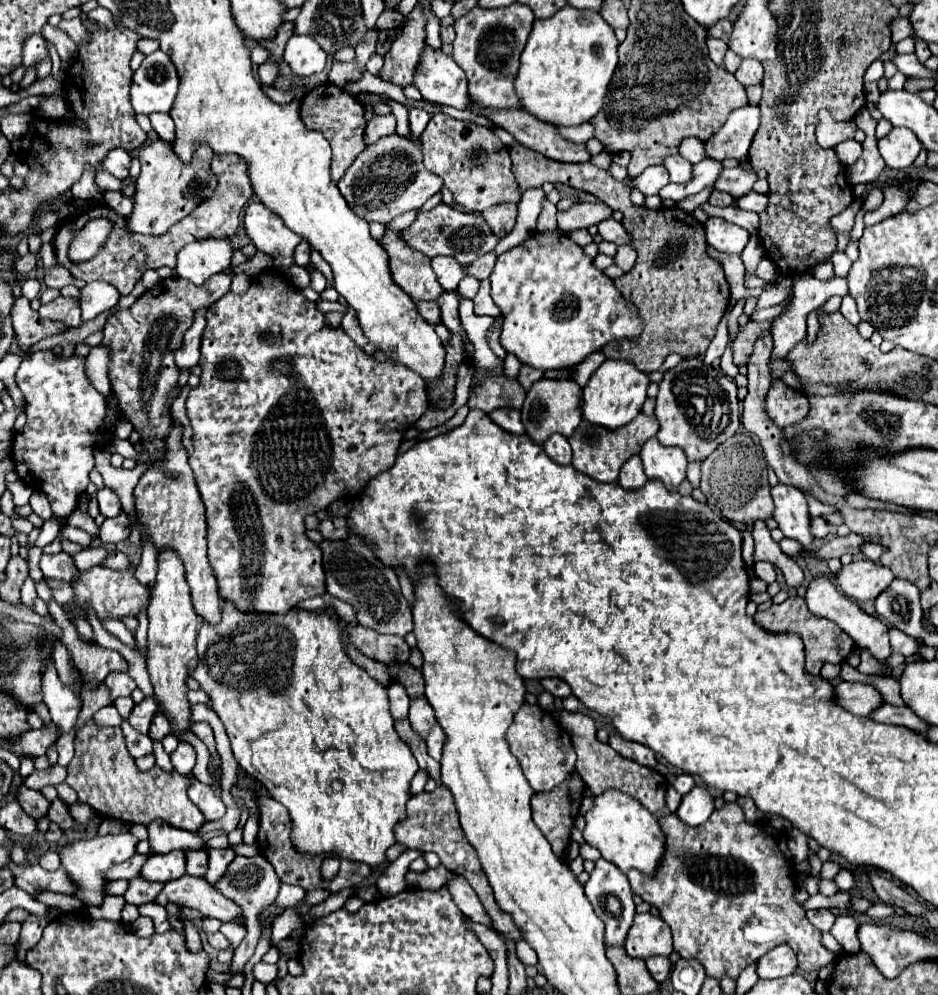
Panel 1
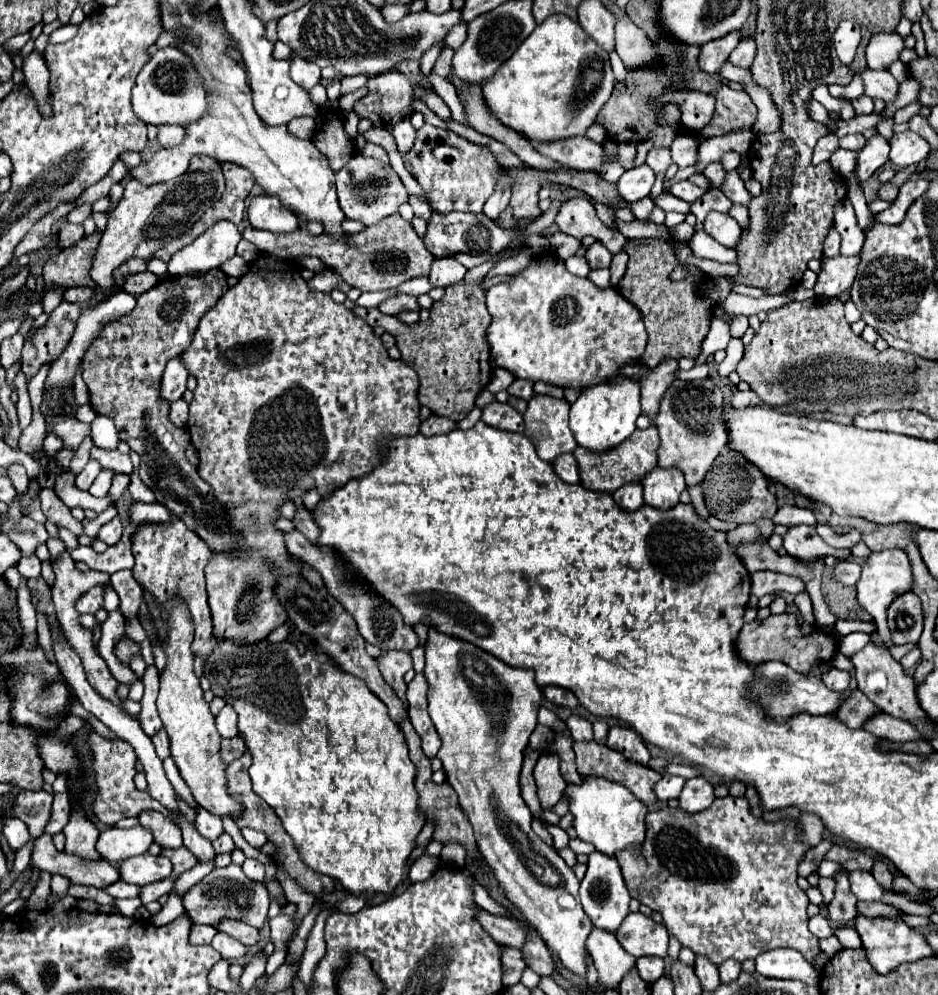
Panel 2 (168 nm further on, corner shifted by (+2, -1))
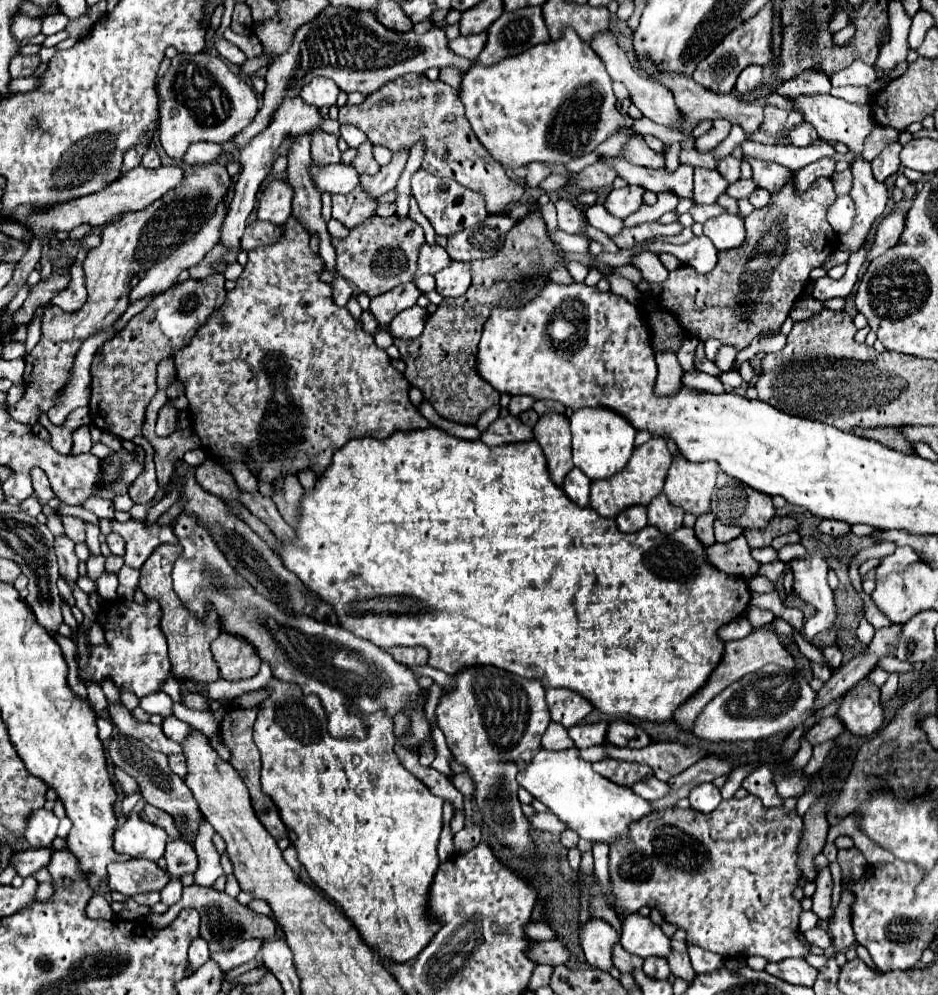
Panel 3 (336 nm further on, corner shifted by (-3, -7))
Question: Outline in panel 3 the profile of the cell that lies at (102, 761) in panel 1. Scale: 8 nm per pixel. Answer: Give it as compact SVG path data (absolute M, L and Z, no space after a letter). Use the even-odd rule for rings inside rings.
M115 767L115 779L117 779L117 783L121 785L121 791L123 791L125 797L127 797L127 795L133 795L133 793L139 793L139 785L137 785L137 781L135 781L133 777L125 775L123 769Z

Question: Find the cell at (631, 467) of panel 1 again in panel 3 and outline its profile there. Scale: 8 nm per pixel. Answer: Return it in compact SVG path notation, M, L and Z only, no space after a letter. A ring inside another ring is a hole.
M631 505L629 509L621 511L615 521L617 521L617 527L623 533L639 531L639 529L643 529L647 525L647 509L643 505Z

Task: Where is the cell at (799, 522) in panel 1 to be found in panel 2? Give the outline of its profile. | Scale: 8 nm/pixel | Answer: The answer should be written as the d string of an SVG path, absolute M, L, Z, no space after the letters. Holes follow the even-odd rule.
M810 525L790 527L788 535L784 537L784 549L788 555L792 555L794 559L804 561L804 563L812 563L812 561L826 557L826 555L832 555L843 560L852 556L850 549L830 547L824 539L820 539L816 529Z

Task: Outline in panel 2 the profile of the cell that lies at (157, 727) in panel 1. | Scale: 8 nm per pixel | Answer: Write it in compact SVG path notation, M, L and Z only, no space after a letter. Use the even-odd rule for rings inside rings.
M164 729L152 737L152 743L154 743L156 753L158 753L158 757L160 757L160 759L170 757L170 741L168 741L168 735L166 735L166 731L164 731Z

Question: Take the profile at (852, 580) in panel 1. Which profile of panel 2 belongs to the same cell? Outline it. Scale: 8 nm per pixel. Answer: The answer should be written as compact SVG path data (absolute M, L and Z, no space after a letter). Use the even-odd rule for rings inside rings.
M886 549L880 553L872 553L864 565L862 565L862 577L856 583L858 589L858 603L874 617L876 625L878 625L879 635L886 641L888 648L894 646L890 637L890 629L887 624L888 607L892 605L892 599L896 599L896 595L904 595L908 591L912 591L914 587L914 577L912 577L912 567L908 561L906 551L902 549Z

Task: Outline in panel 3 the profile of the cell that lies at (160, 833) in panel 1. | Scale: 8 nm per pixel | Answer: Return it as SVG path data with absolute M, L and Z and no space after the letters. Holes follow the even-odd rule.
M145 805L145 809L139 811L139 819L145 821L145 823L163 827L163 829L167 831L169 839L179 839L179 837L181 837L179 829L177 829L177 825L175 825L175 819L173 819L169 813L165 813L165 811L161 811L161 809L153 807L153 805Z

